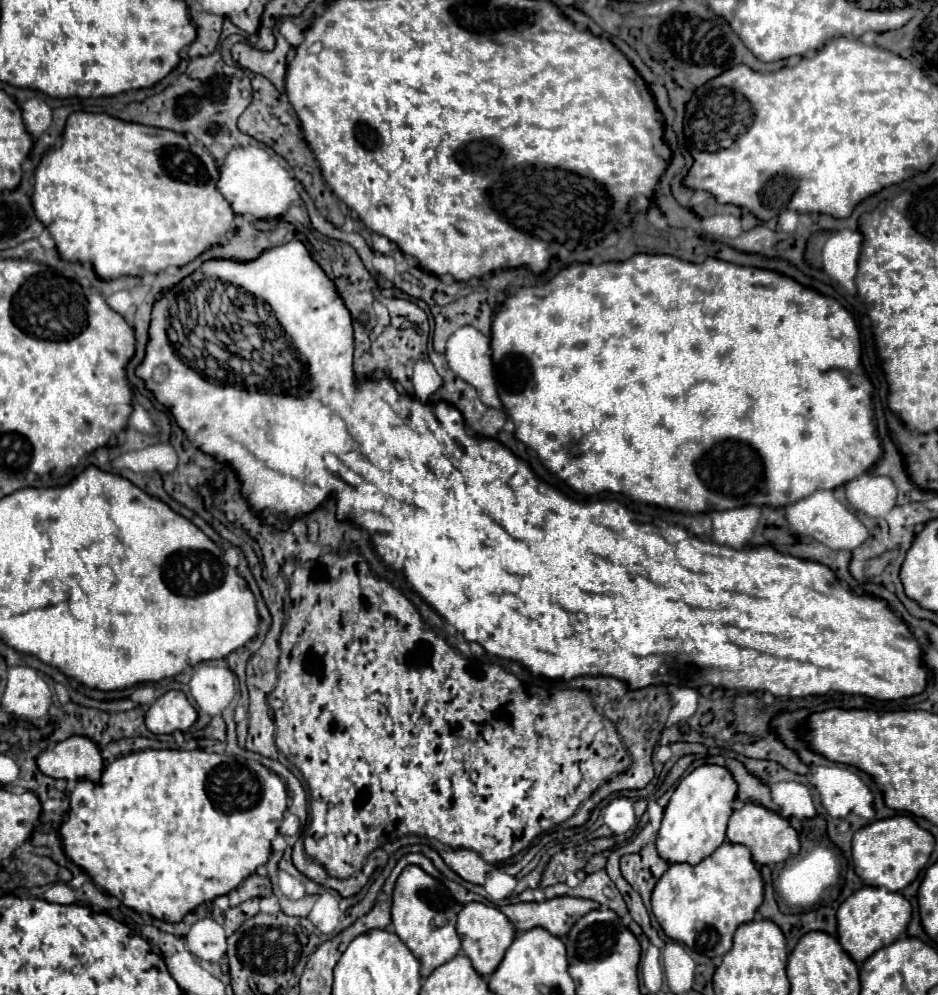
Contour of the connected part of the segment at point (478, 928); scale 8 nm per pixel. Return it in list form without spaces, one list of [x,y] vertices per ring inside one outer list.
[[[470,902],[460,910],[456,932],[462,940],[464,954],[472,960],[474,970],[482,976],[490,976],[498,968],[498,964],[504,958],[504,952],[508,950],[508,946],[512,944],[514,934],[516,934],[510,920],[498,908],[486,906],[482,902]]]

